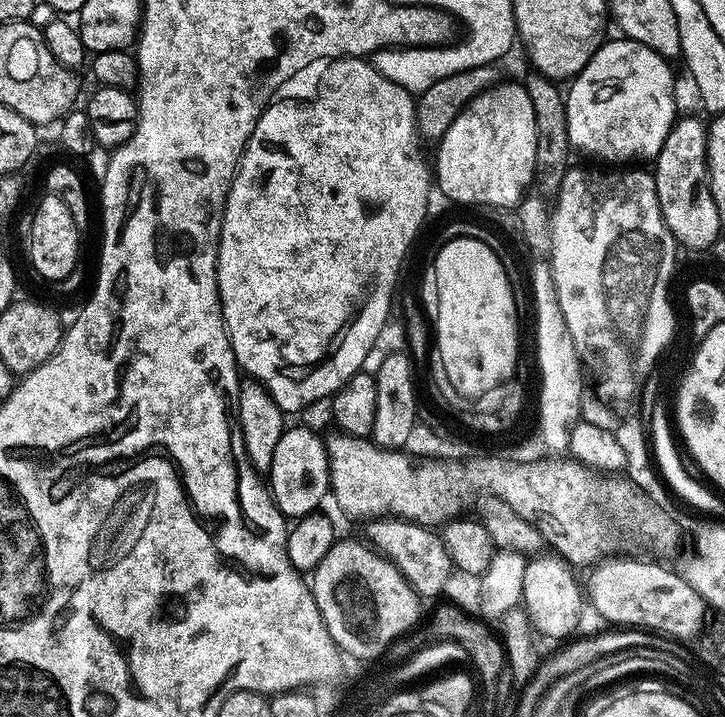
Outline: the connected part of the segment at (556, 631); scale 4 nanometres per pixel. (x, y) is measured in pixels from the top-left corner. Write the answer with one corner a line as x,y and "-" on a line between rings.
536,554
527,561
525,577
522,581
523,607
529,619
545,637
564,636
568,638
580,624
580,596
582,600
582,584
576,581
573,565
559,554

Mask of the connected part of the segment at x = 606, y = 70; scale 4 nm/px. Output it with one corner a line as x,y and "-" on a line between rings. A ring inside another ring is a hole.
627,38
619,39
609,39
601,44
600,49
590,58
590,62
586,62
586,66
567,85
569,88
566,88
564,105
568,123
568,143
573,149
581,148
582,151
589,152
600,160
652,162
662,150
672,125
678,119
676,96
672,93
673,65
642,42

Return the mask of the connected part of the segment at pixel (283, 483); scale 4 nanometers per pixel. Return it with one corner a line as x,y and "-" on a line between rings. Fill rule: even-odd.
285,427
282,438
278,438
278,447
274,449
270,491
285,518
308,516
321,507
324,495
327,497
330,492
328,449
322,436
320,440
319,434
308,428

